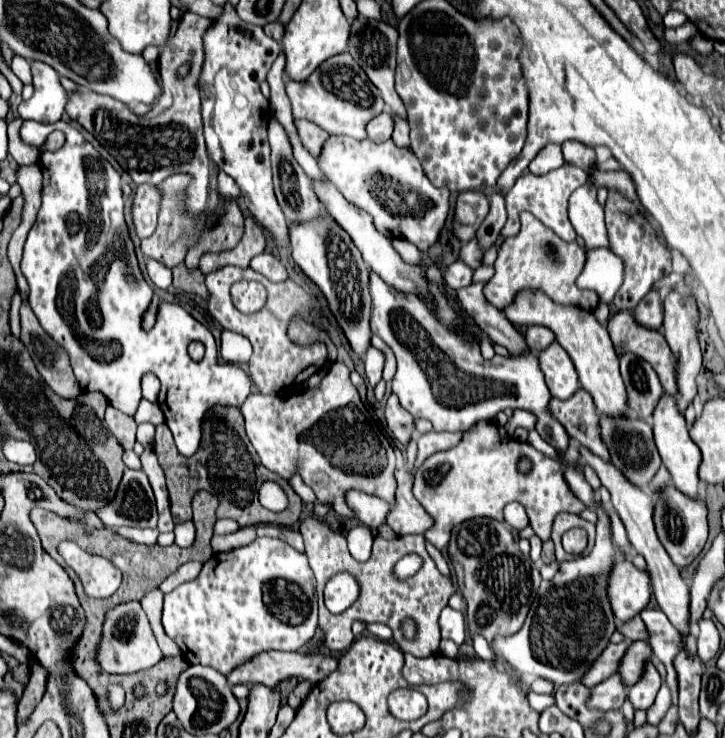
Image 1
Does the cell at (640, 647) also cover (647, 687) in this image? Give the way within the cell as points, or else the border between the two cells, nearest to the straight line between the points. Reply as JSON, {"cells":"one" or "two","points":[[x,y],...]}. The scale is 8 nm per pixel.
{"cells":"two","points":[[627,690],[629,688],[632,688],[632,685],[636,684],[637,680],[640,680],[641,672],[643,672],[644,670],[645,660],[653,659]]}

